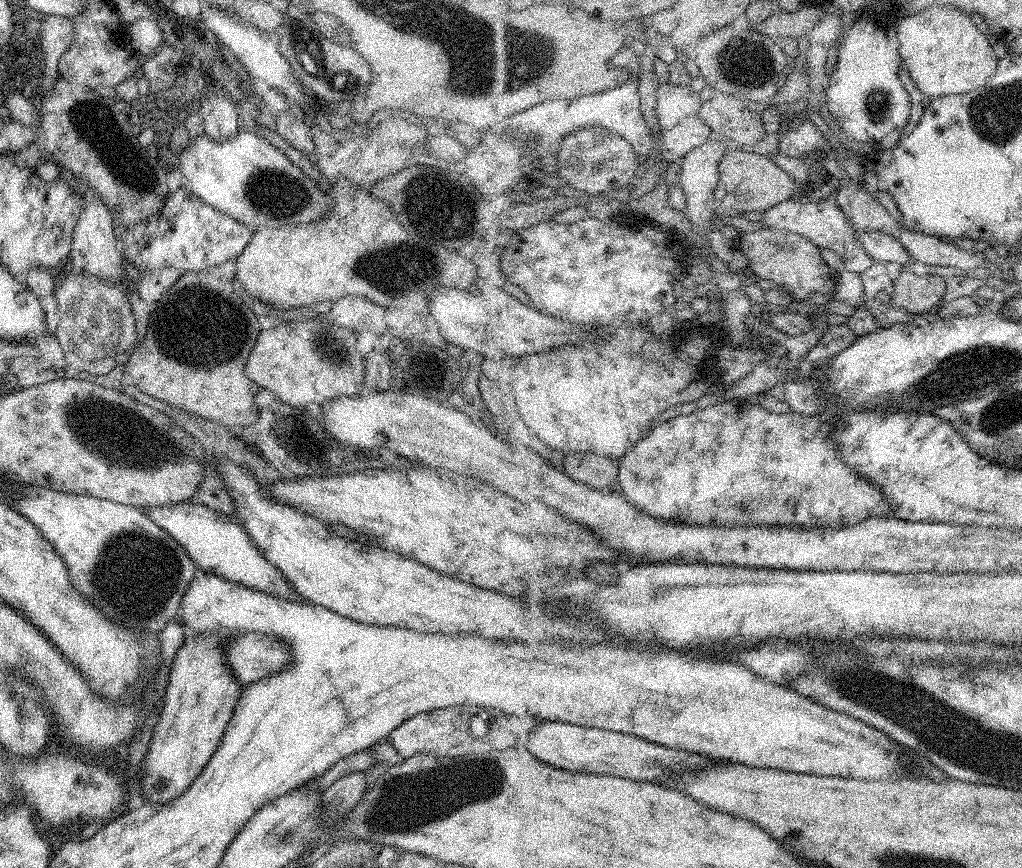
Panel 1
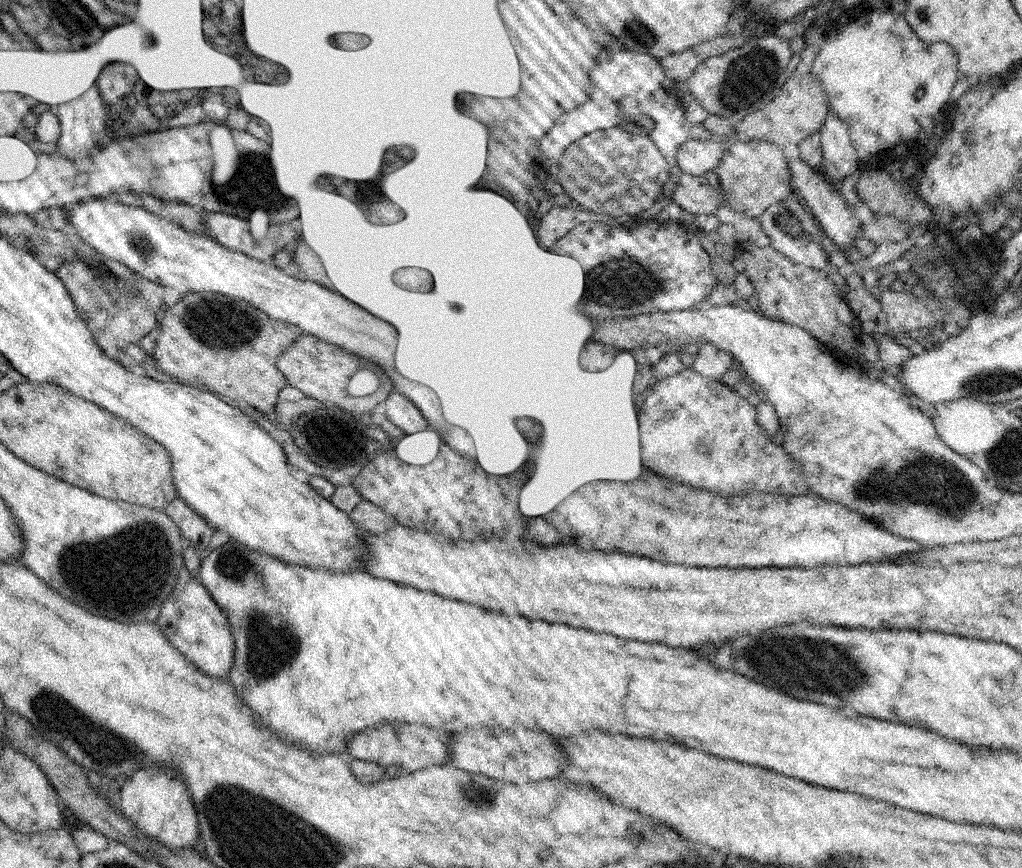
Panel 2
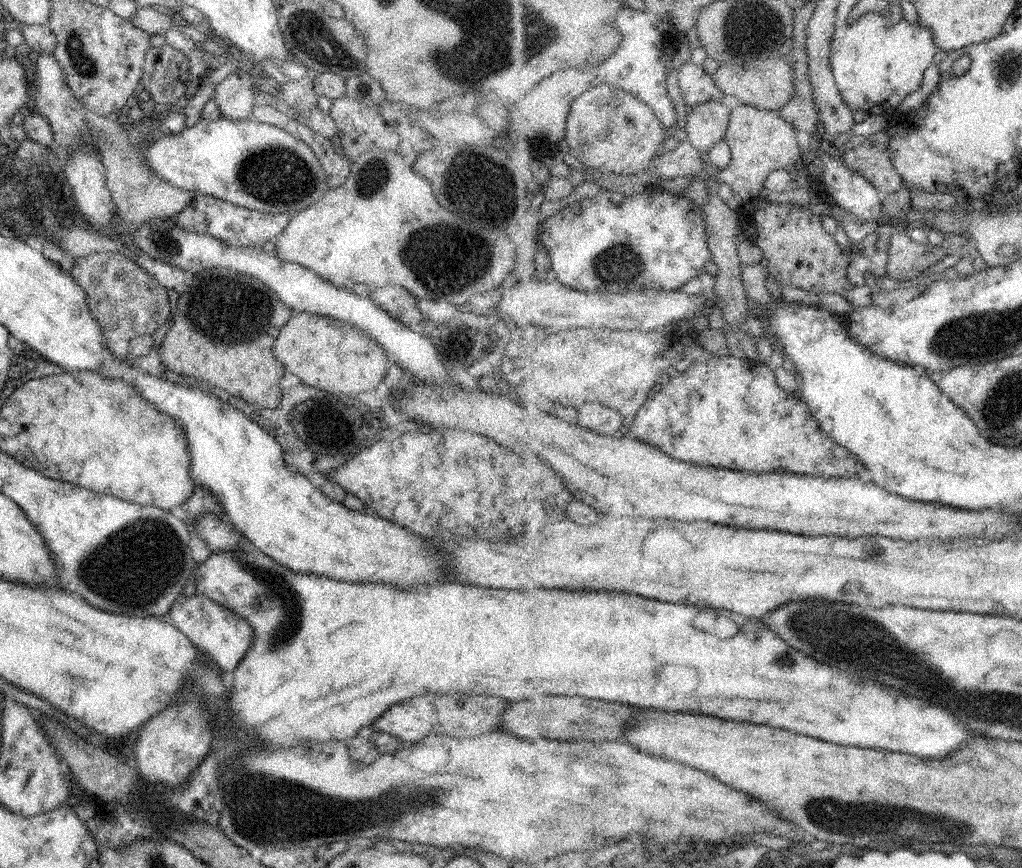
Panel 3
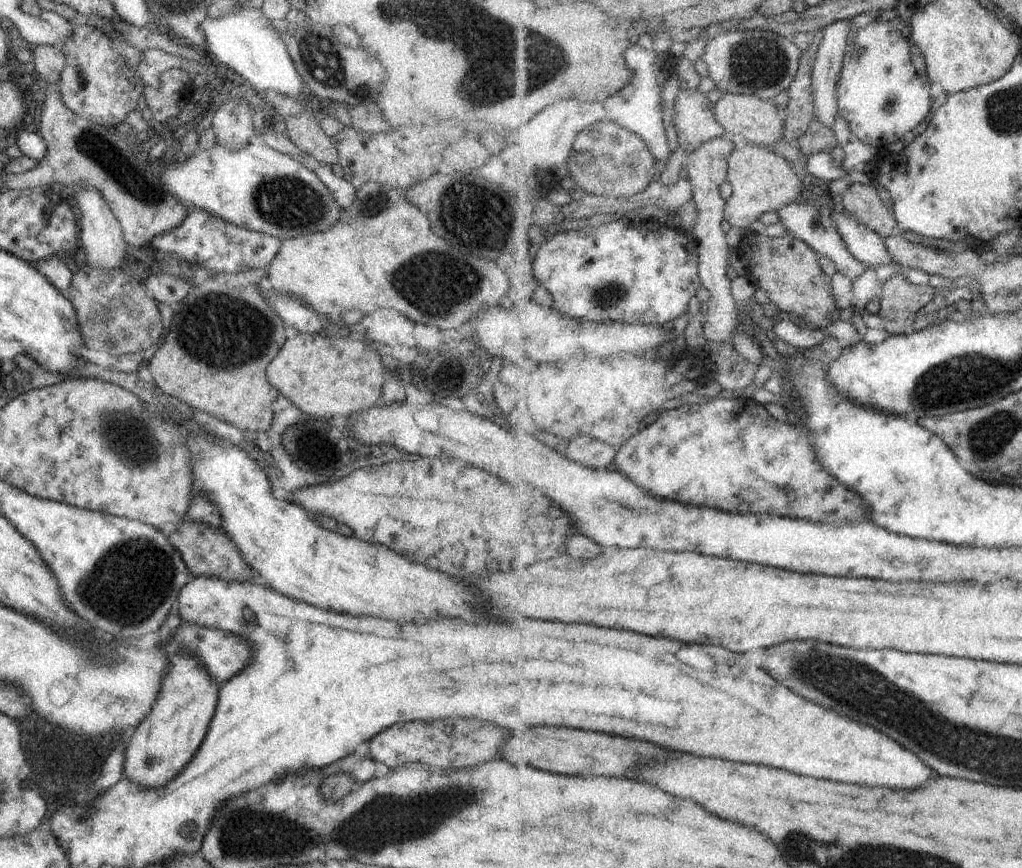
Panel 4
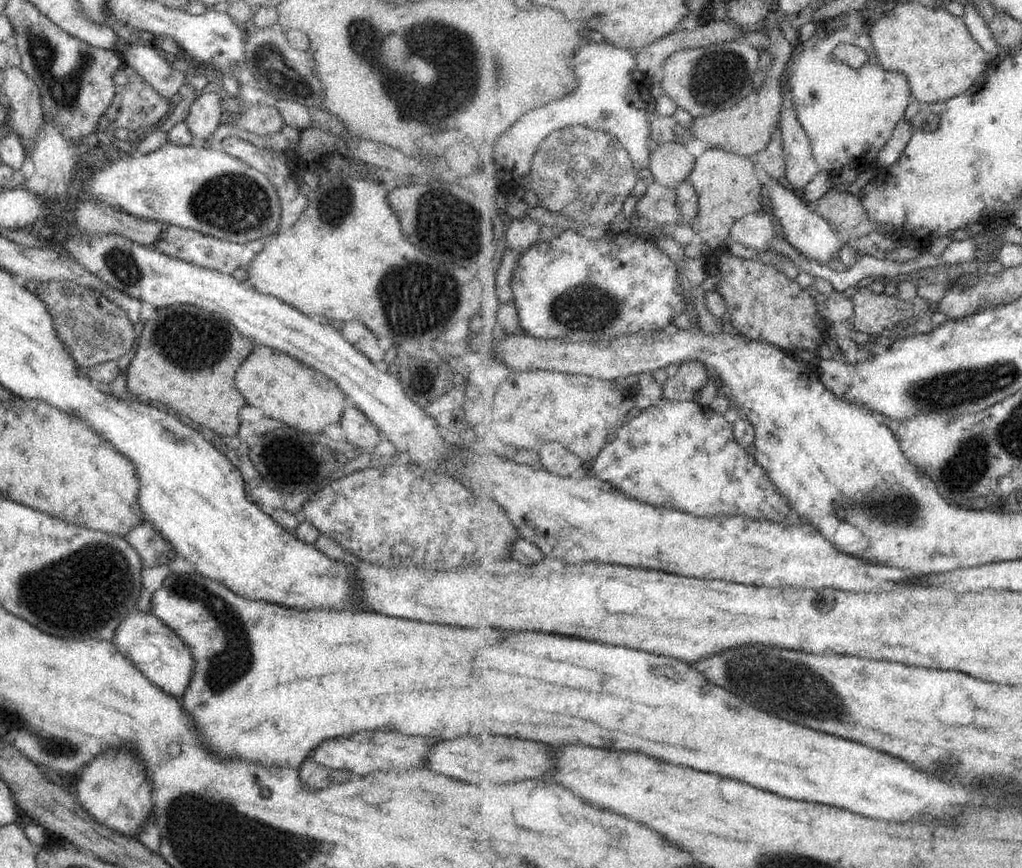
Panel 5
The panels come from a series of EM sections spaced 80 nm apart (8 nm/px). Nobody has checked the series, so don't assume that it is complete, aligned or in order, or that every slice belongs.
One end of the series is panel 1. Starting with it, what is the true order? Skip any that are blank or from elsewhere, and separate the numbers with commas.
1, 4, 3, 5, 2

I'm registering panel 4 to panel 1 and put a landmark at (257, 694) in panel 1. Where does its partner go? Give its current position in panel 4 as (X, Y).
(242, 689)

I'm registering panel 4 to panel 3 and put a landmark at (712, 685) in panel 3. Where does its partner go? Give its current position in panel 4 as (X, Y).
(696, 720)

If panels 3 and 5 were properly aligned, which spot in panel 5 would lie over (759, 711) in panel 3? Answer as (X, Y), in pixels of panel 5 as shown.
(706, 759)

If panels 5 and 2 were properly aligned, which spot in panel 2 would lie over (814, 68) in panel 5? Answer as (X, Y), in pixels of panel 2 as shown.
(855, 52)

